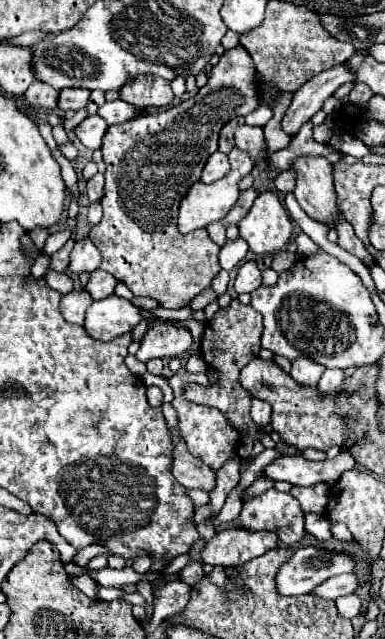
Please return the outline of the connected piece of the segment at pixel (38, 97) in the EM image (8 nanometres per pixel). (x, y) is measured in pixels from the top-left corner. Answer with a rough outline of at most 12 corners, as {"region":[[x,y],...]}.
{"region":[[33,81],[23,93],[25,101],[45,109],[57,107],[59,91]]}

